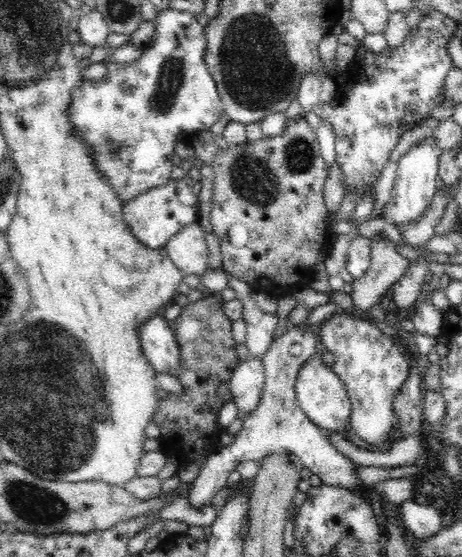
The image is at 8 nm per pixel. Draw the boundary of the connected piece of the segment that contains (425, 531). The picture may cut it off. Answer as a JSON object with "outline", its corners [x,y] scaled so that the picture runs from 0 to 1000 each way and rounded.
{"outline":[[[896,896],[874,899],[868,919],[883,957],[905,969],[926,969],[959,950],[955,925],[937,910],[924,910],[924,903],[907,905]]]}

